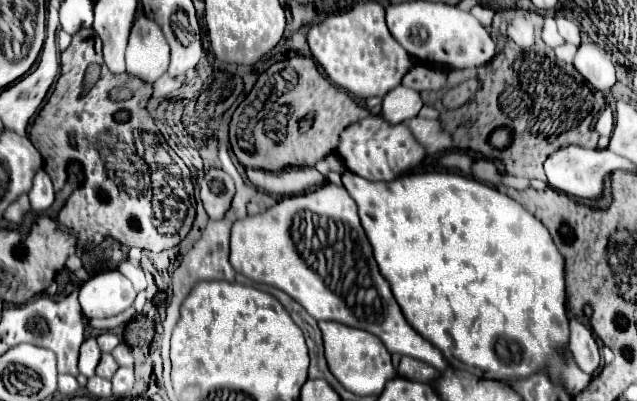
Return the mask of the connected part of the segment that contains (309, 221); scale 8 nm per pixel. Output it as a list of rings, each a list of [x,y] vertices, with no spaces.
[[[324,183],[316,191],[284,197],[270,209],[258,215],[248,215],[238,219],[230,229],[230,263],[232,267],[250,277],[256,283],[266,283],[282,289],[294,301],[298,301],[316,321],[338,321],[348,327],[364,329],[378,335],[390,353],[408,355],[420,359],[440,373],[448,367],[444,355],[432,345],[426,343],[404,319],[388,281],[380,275],[378,265],[372,255],[372,247],[364,235],[364,229],[358,219],[356,203],[344,187],[334,183]]]

